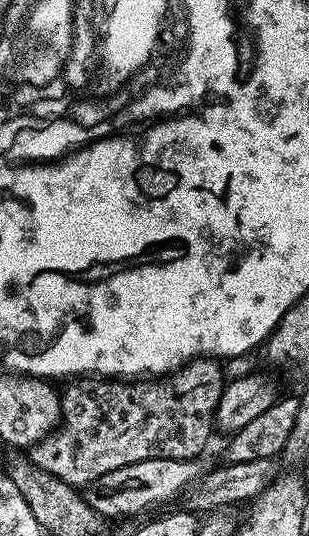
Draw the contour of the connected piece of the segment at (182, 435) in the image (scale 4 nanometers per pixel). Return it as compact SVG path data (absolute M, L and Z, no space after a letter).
M210 357L195 358L186 366L156 380L137 380L132 384L125 380L70 381L66 385L69 387L60 391L61 421L57 429L31 447L27 458L43 472L76 488L88 487L101 476L115 472L115 468L123 468L139 460L197 458L209 442L209 433L214 433L217 405L227 385L221 366L220 361Z

